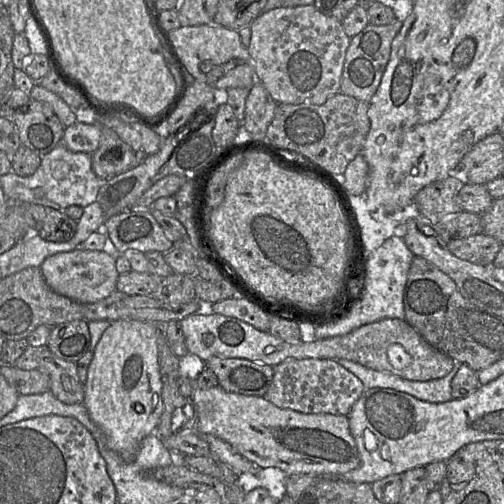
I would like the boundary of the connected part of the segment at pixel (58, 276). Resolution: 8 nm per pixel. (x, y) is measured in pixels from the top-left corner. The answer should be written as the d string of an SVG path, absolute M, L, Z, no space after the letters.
M76 248L47 257L40 266L47 285L57 294L81 304L96 303L116 291L116 259L105 251Z

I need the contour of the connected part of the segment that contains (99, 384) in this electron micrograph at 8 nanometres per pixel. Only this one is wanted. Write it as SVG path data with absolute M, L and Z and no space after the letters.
M132 319L113 321L97 343L88 366L83 404L91 420L102 431L106 446L125 461L132 461L136 457L141 441L156 430L163 413L163 384L157 346L162 324Z

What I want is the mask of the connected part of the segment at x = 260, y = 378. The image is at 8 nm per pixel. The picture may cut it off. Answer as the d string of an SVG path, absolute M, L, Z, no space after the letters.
M211 357L206 363L224 390L246 396L263 396L274 376L273 366L247 359Z

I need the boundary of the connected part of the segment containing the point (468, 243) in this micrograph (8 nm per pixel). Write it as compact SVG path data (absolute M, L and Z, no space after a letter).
M484 233L447 242L456 257L481 266L488 266L496 258L503 242Z

